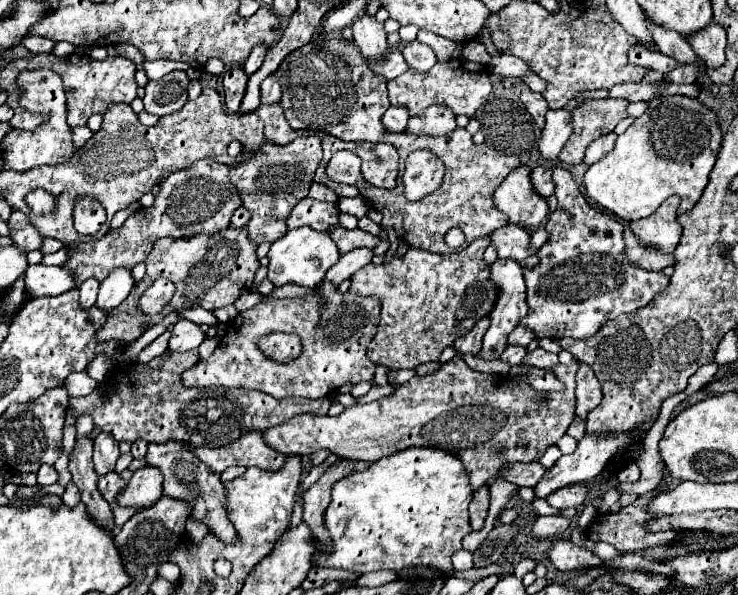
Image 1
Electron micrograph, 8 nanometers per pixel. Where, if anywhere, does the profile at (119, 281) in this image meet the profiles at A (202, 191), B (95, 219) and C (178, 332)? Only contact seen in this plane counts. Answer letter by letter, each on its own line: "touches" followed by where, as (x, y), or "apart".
A: touches (114, 269)
B: apart
C: apart

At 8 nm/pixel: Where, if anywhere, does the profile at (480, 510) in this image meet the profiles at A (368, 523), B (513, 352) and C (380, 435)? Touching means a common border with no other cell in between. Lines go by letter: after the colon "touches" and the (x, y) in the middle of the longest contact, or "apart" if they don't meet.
A: touches (468, 512)
B: apart
C: touches (482, 485)

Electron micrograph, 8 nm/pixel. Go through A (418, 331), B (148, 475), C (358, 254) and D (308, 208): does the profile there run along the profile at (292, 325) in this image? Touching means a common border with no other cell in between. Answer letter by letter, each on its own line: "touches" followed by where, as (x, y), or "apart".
A: touches (378, 321)
B: apart
C: touches (331, 282)
D: apart

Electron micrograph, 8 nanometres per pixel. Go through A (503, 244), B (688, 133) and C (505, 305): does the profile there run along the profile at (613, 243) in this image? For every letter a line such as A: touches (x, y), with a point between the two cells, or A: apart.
A: touches (539, 262)
B: touches (616, 216)
C: touches (526, 296)

